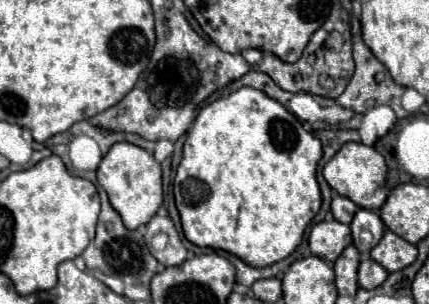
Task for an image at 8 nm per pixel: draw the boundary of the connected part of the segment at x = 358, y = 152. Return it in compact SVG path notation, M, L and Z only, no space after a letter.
M360 142L344 144L344 148L340 148L340 152L336 152L334 158L324 166L324 178L334 192L350 198L360 208L370 208L370 210L378 210L386 202L386 186L384 186L386 172L388 168L384 156L372 146Z

